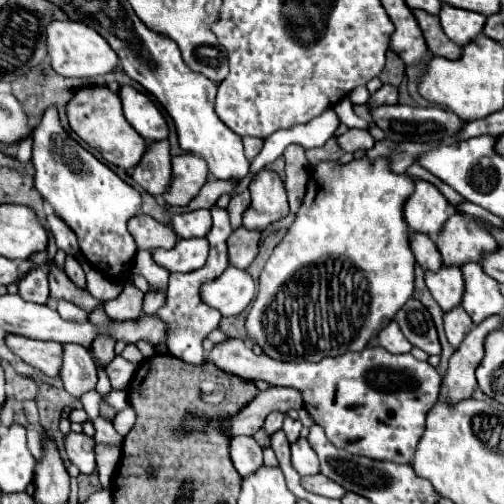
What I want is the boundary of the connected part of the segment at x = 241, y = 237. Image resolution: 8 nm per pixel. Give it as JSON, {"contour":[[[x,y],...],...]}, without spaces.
{"contour":[[[239,227],[233,231],[233,235],[227,239],[227,251],[229,251],[229,265],[237,269],[247,269],[251,261],[257,257],[261,233],[249,231],[245,227]]]}

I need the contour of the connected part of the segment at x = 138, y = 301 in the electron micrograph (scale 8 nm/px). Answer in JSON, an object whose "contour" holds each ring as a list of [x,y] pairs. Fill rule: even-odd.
{"contour":[[[125,285],[117,299],[105,303],[105,313],[109,317],[139,317],[141,305],[143,305],[143,293],[133,285]]]}

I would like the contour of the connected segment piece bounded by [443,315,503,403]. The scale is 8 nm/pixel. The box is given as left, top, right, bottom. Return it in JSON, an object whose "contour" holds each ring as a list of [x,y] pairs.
{"contour":[[[501,315],[487,317],[475,329],[469,331],[461,347],[449,359],[449,369],[443,375],[443,383],[447,385],[449,403],[469,399],[473,391],[477,389],[475,369],[485,355],[485,337],[497,329],[503,329],[503,317]]]}

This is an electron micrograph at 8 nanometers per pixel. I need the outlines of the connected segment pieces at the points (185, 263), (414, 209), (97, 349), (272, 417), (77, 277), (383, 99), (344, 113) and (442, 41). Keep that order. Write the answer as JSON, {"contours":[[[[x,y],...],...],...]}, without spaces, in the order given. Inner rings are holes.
{"contours":[[[[179,239],[171,249],[153,249],[151,257],[169,273],[189,273],[205,265],[207,253],[207,239]]],[[[415,181],[415,193],[405,203],[405,221],[415,233],[435,237],[449,219],[447,199],[427,181]]],[[[99,335],[99,337],[95,337],[95,341],[93,341],[93,353],[95,353],[95,357],[99,359],[99,363],[103,367],[107,363],[111,363],[111,359],[115,357],[113,347],[115,347],[115,339],[111,335]]],[[[279,411],[269,413],[269,417],[265,419],[265,431],[267,431],[267,435],[279,431],[281,425],[283,425],[283,419],[285,419],[285,413],[279,413]]],[[[69,255],[69,257],[65,259],[63,269],[65,269],[67,277],[69,277],[77,287],[85,287],[85,273],[83,273],[83,269],[81,269],[81,265],[77,263],[77,259],[75,259],[75,257],[71,257],[71,255]]],[[[383,85],[377,93],[371,95],[367,107],[373,109],[373,107],[377,107],[377,105],[395,105],[395,103],[397,103],[397,87],[393,87],[393,85]]],[[[343,97],[333,109],[337,111],[339,119],[341,119],[347,127],[359,127],[359,129],[367,129],[367,127],[369,127],[369,121],[357,117],[357,115],[353,113],[353,103],[349,101],[349,97]]],[[[415,9],[413,15],[415,15],[415,19],[417,19],[417,23],[425,35],[429,51],[435,57],[445,57],[445,59],[459,59],[461,57],[461,47],[457,43],[453,43],[443,33],[437,15],[429,15],[427,11],[421,11],[421,9]]]]}

